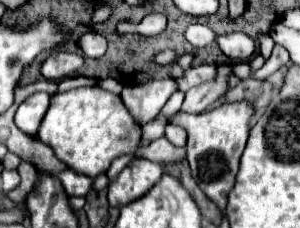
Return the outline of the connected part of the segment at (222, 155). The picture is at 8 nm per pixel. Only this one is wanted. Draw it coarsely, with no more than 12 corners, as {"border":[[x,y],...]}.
{"border":[[252,102],[178,110],[188,162],[224,212],[246,148]]}

